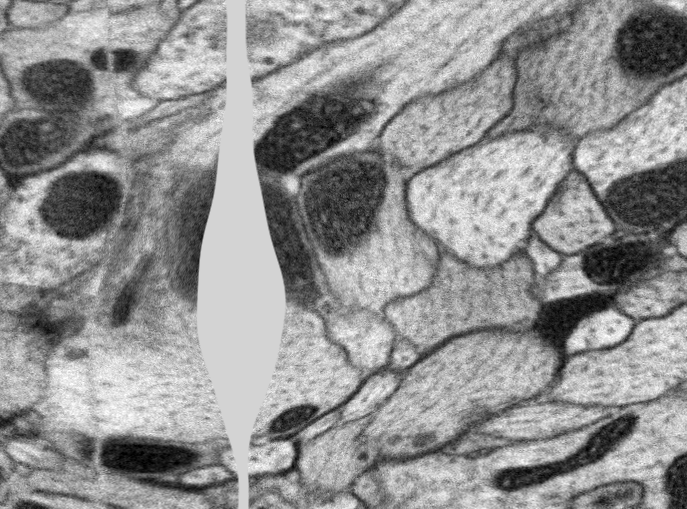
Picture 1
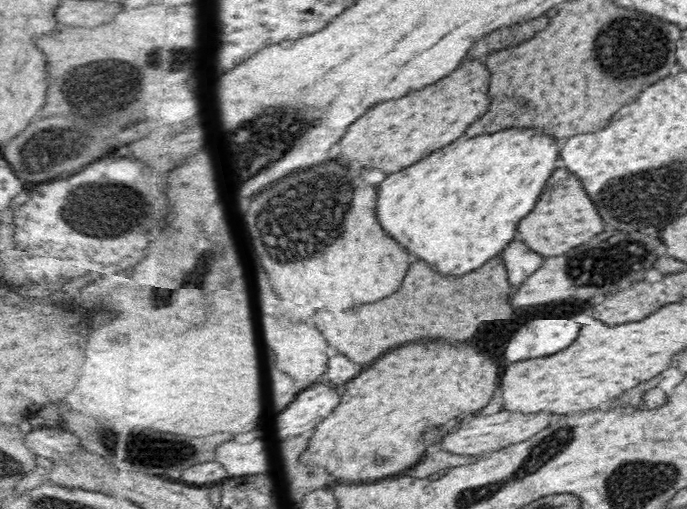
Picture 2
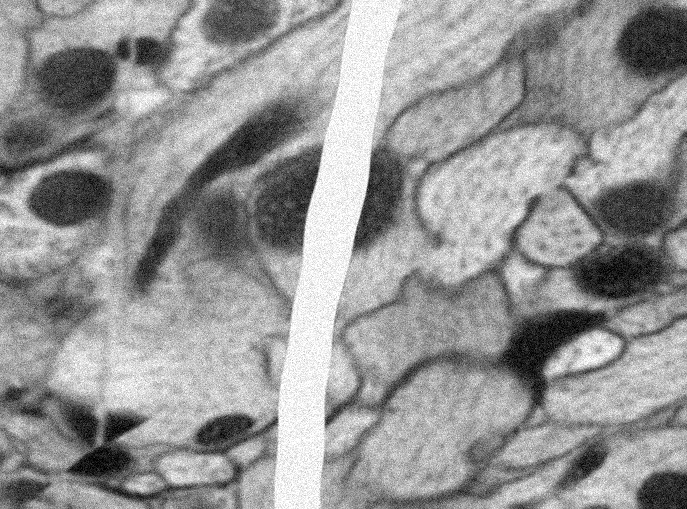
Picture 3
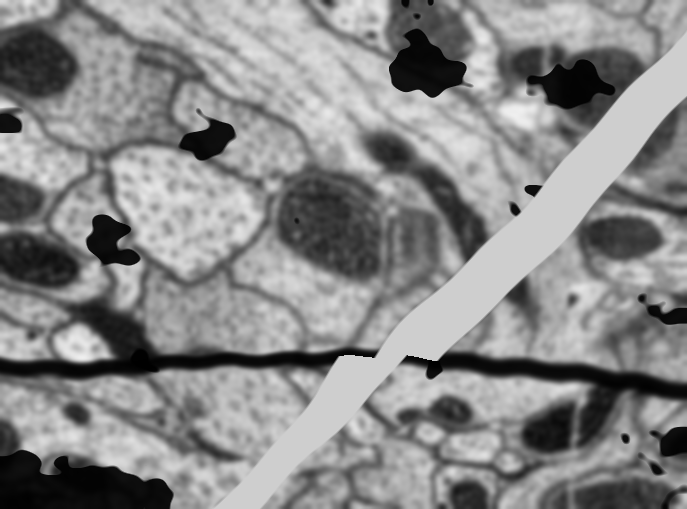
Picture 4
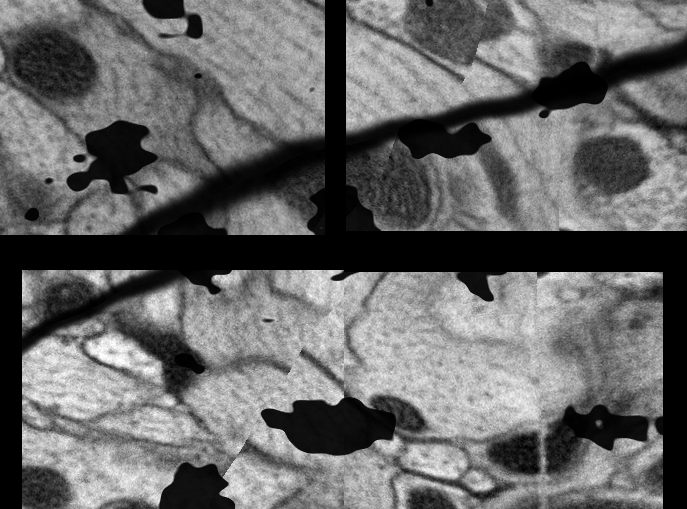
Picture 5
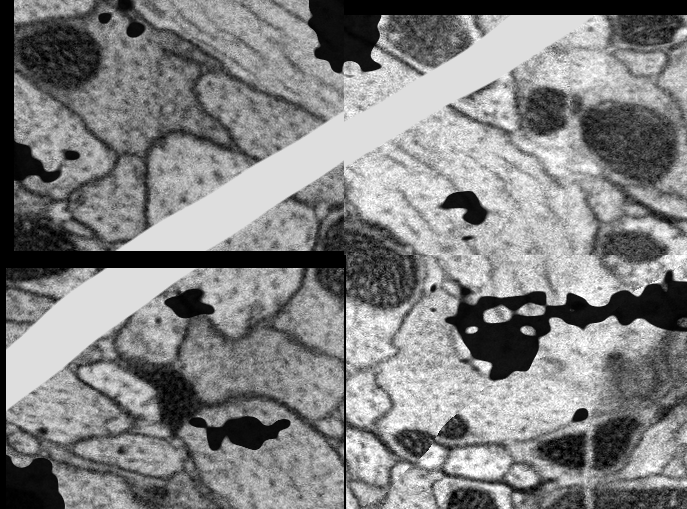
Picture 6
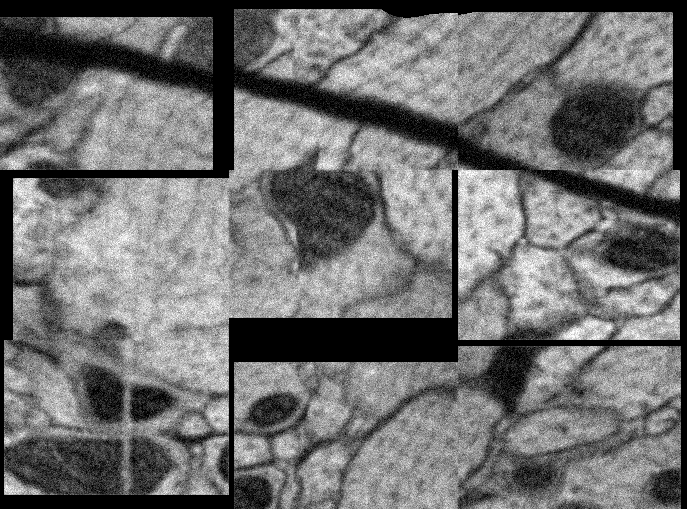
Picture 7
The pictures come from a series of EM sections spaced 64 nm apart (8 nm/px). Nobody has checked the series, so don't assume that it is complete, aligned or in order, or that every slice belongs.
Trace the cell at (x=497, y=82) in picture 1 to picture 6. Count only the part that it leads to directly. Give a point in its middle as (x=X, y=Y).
(x=266, y=129)

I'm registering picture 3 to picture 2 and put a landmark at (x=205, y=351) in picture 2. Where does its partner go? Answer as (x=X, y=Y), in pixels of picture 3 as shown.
(x=184, y=340)

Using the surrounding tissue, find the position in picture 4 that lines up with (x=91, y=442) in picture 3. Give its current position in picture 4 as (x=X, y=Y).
(x=580, y=440)

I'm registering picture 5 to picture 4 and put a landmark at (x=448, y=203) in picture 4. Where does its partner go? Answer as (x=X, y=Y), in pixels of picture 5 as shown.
(x=490, y=160)

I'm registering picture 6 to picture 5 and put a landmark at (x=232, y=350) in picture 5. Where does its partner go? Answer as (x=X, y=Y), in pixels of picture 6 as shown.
(x=227, y=380)

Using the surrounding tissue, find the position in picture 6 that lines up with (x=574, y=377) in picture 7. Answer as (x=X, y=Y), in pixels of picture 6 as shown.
(x=113, y=407)

